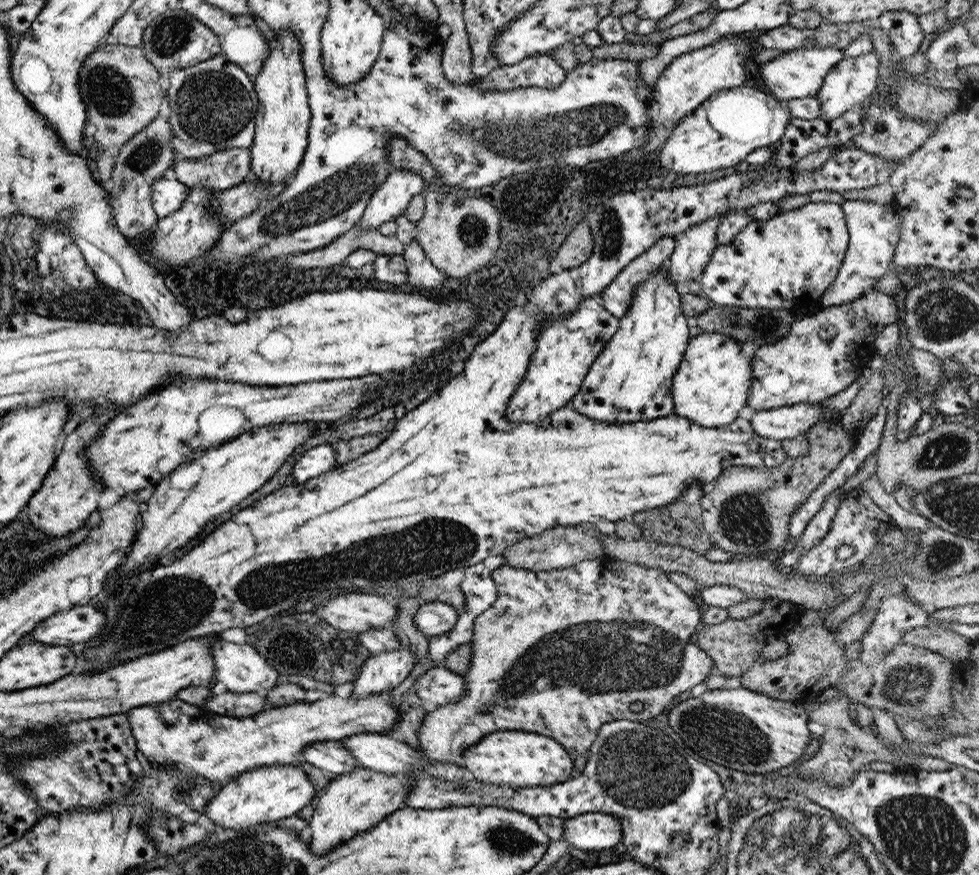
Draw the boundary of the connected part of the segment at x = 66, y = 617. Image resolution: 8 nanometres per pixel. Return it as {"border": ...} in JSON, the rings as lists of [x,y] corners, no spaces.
{"border":[[[93,603],[78,605],[70,610],[57,612],[38,623],[36,628],[19,640],[18,645],[42,643],[70,647],[96,638],[105,622],[104,612]]]}

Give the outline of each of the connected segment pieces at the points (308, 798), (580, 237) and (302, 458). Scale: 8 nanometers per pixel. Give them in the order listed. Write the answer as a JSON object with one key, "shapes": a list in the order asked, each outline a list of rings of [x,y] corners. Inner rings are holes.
{"shapes":[[[[302,757],[292,764],[261,766],[245,772],[223,784],[203,812],[217,826],[242,831],[264,822],[274,822],[294,816],[305,806],[315,802],[318,791],[301,767]]],[[[580,222],[570,232],[570,236],[556,251],[554,257],[562,268],[576,268],[576,266],[580,267],[583,262],[588,260],[593,249],[594,240],[592,234],[590,234],[590,226],[588,226],[588,222]]],[[[319,444],[307,452],[297,454],[297,461],[293,467],[294,478],[298,483],[320,476],[329,471],[336,464],[336,450],[333,445]]]]}

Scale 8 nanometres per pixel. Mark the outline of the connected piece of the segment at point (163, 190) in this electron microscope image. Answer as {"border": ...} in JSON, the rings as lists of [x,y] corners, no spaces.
{"border":[[[171,175],[160,177],[152,186],[152,207],[159,219],[180,211],[184,201],[188,199],[191,188],[175,180]]]}

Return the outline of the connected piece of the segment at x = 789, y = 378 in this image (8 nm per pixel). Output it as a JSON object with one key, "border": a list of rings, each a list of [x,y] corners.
{"border":[[[870,289],[857,301],[849,301],[836,307],[821,308],[816,314],[810,314],[794,322],[788,336],[760,347],[752,354],[752,378],[747,405],[758,412],[793,404],[820,403],[825,398],[842,392],[858,378],[862,368],[868,366],[869,360],[875,353],[874,339],[886,329],[886,326],[896,323],[898,312],[896,301],[890,295]]]}

